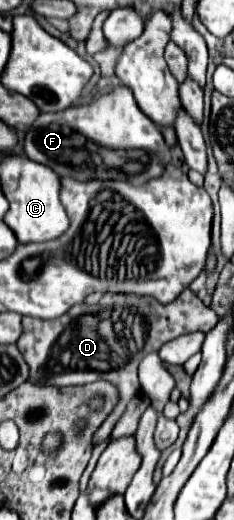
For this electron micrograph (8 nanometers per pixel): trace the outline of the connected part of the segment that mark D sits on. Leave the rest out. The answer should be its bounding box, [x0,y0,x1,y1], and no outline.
[18,288,218,444]

